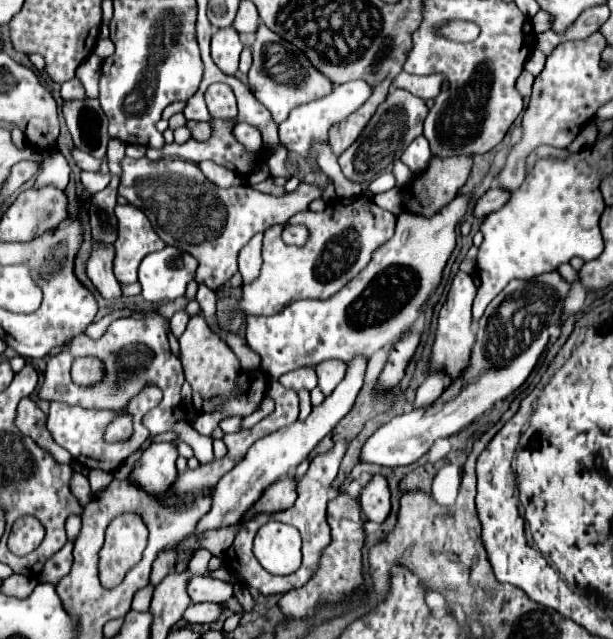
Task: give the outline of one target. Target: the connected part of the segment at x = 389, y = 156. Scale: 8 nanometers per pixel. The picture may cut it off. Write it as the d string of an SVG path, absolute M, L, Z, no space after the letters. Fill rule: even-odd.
M393 88L391 96L387 96L387 100L379 106L379 112L375 112L375 116L371 118L371 124L367 124L367 130L363 130L363 136L359 136L359 140L339 158L345 178L361 186L369 184L383 168L395 162L417 136L423 134L425 116L427 106L421 98L403 88Z

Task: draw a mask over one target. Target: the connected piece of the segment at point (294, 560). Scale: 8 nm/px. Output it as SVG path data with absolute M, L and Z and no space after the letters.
M269 520L254 538L253 553L271 574L291 574L301 568L301 536L297 528Z

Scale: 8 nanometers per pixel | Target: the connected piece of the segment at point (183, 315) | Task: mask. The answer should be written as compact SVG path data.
M185 310L175 312L175 316L169 320L169 324L171 324L171 332L173 332L173 334L179 338L179 336L183 334L183 330L185 330L187 322L189 322L189 314L187 314Z

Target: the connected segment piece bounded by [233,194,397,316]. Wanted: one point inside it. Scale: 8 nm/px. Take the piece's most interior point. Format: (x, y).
(342, 238)

